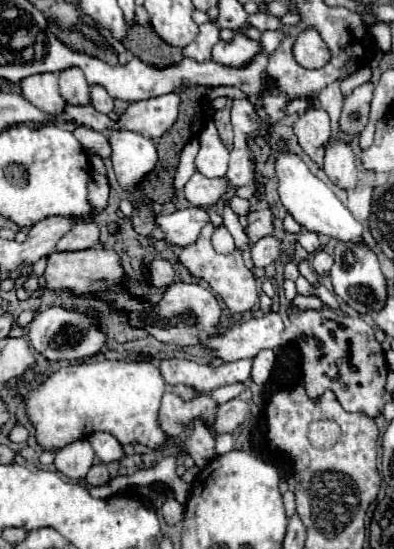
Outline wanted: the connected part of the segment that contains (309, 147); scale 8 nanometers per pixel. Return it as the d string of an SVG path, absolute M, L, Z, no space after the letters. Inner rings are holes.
M311 107L305 113L301 113L295 123L293 123L295 135L299 139L299 145L303 151L315 161L323 163L325 155L325 145L331 139L331 125L329 125L329 115L321 107Z

